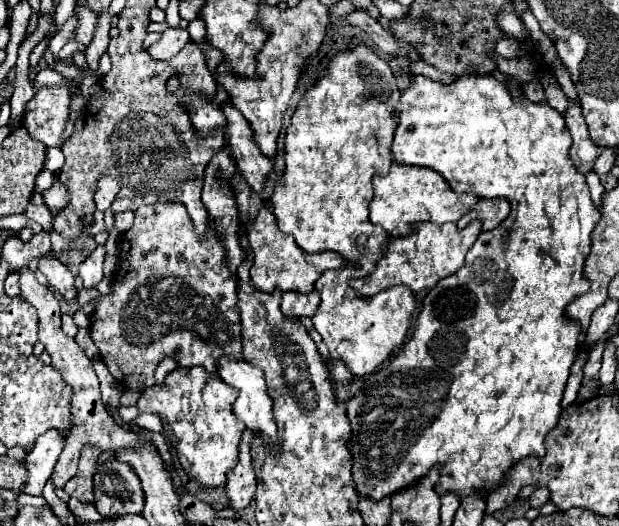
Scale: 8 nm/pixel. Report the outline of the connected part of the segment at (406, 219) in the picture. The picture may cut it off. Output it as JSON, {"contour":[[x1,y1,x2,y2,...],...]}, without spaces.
{"contour":[[392,163,390,173,386,177,376,177,374,183,374,197,370,201,370,221,380,225,392,237,408,235,414,231,418,223,448,223,458,221,474,203,478,195,474,193,456,193,448,181,438,175,438,171,428,167,414,167,414,165,400,165]]}

